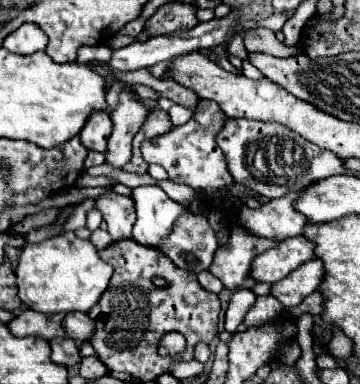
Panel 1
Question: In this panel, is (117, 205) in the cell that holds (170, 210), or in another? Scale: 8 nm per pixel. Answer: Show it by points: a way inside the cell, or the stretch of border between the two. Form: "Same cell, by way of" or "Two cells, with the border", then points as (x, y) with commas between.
Two cells, with the border (131, 197), (135, 205), (137, 215), (136, 224), (134, 225), (132, 231), (132, 238)

